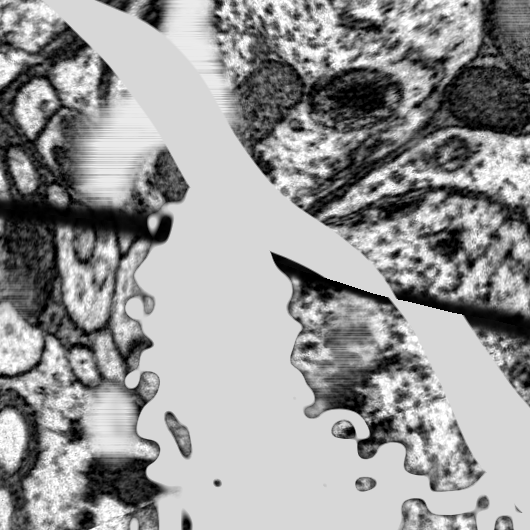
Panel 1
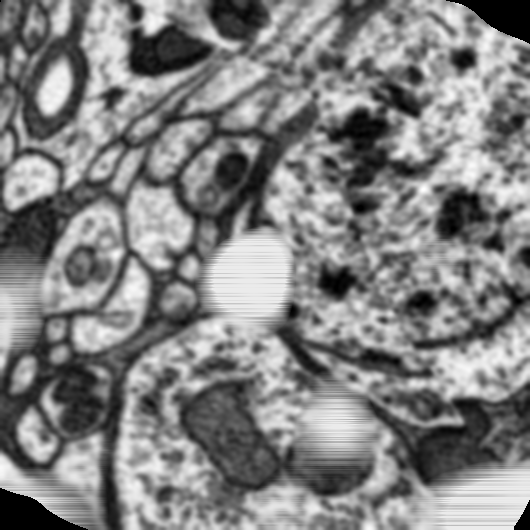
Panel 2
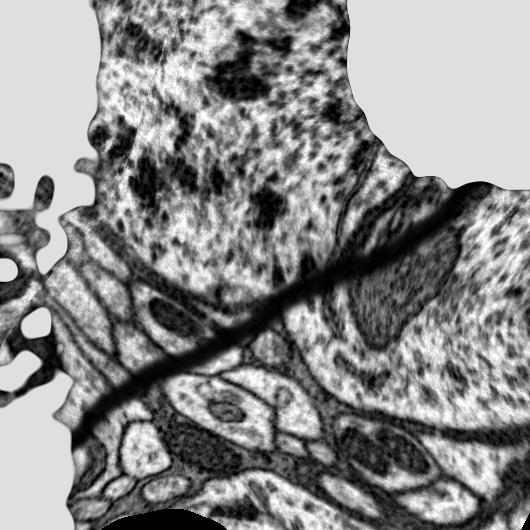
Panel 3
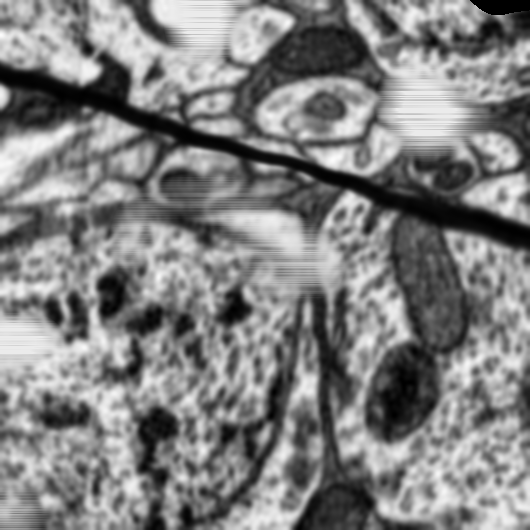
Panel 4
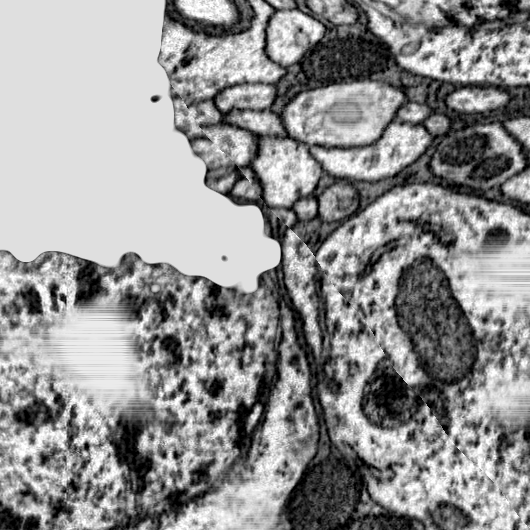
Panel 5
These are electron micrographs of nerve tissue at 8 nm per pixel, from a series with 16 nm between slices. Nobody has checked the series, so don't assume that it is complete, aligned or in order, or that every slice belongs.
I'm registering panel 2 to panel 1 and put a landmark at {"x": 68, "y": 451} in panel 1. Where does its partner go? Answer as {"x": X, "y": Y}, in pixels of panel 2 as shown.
{"x": 111, "y": 78}

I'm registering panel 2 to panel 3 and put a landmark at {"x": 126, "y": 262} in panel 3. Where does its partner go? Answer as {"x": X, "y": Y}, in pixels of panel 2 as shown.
{"x": 280, "y": 134}

